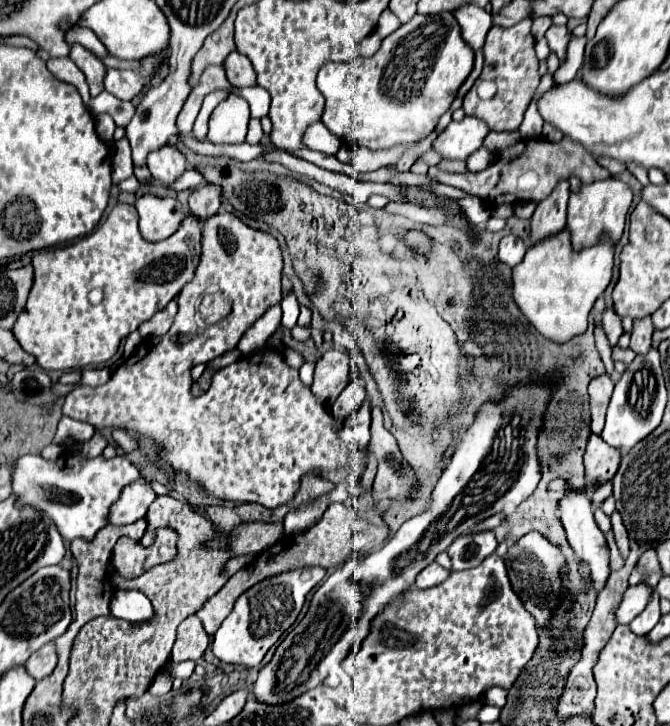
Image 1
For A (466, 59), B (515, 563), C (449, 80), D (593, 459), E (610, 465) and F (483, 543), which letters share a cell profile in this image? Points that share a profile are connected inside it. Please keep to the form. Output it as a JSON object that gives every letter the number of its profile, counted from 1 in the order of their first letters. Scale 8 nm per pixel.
{"A":1,"B":2,"C":1,"D":3,"E":3,"F":4}

